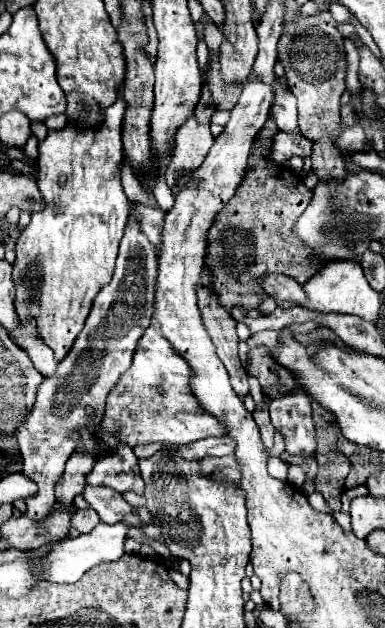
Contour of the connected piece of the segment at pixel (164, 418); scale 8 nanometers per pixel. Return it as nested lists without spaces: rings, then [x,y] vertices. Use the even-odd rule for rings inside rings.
[[[148,326],[136,346],[132,366],[120,376],[120,382],[106,398],[100,432],[100,438],[106,442],[106,446],[116,448],[118,442],[128,442],[130,446],[146,442],[188,444],[208,436],[224,436],[224,426],[220,426],[216,418],[198,406],[190,392],[188,376],[188,364],[172,350],[172,346],[154,326]],[[114,430],[120,430],[118,438],[112,436]]]

